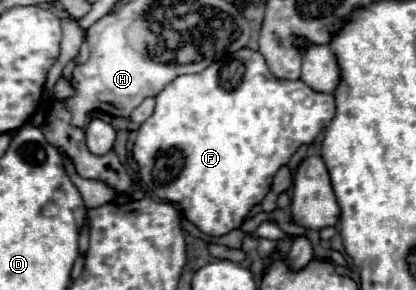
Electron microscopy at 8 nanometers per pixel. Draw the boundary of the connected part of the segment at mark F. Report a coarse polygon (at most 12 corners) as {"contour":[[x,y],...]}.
{"contour":[[240,48],[156,96],[144,186],[224,236],[334,118]]}

